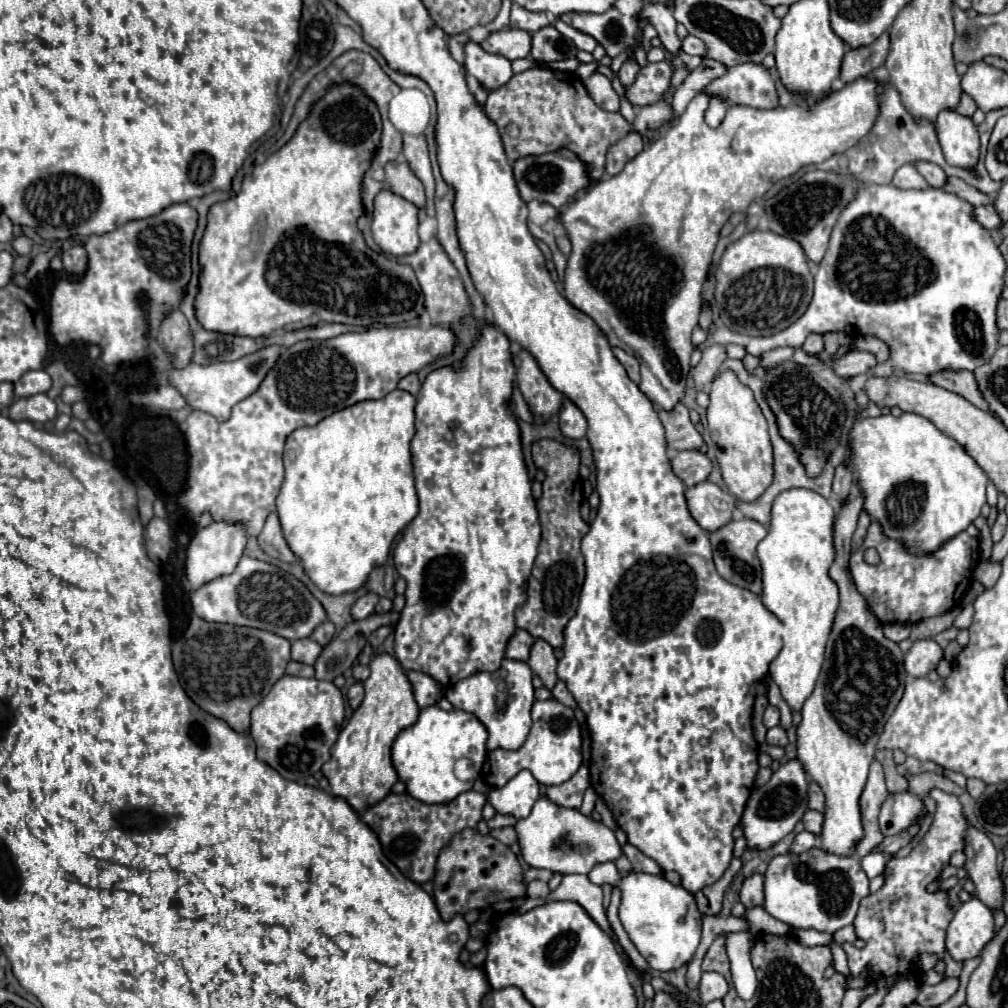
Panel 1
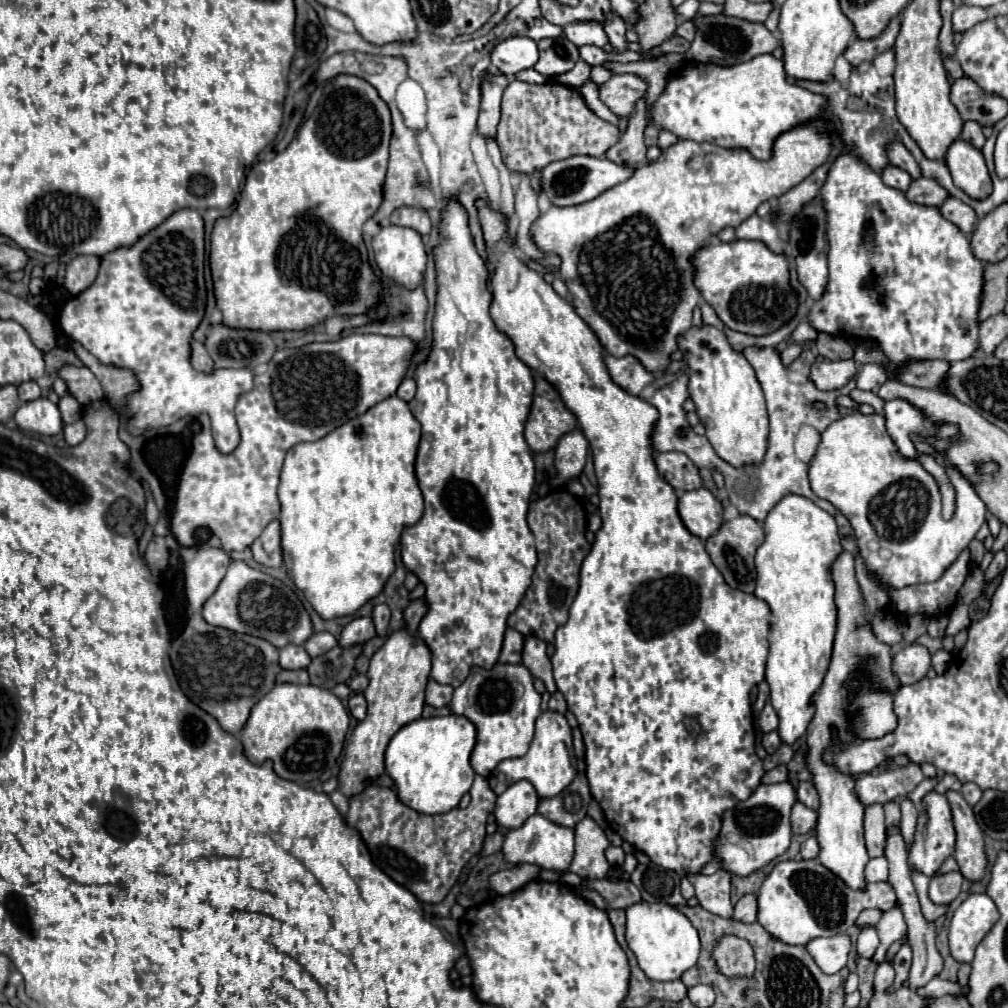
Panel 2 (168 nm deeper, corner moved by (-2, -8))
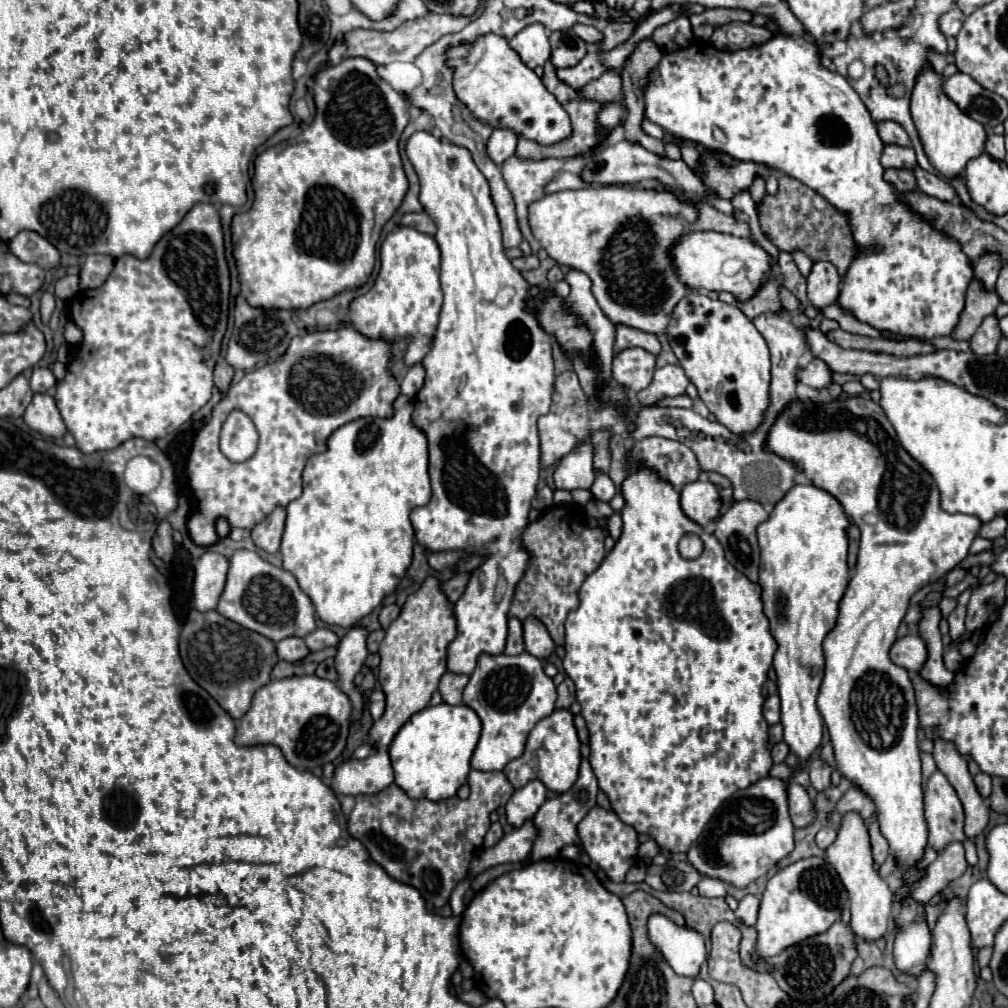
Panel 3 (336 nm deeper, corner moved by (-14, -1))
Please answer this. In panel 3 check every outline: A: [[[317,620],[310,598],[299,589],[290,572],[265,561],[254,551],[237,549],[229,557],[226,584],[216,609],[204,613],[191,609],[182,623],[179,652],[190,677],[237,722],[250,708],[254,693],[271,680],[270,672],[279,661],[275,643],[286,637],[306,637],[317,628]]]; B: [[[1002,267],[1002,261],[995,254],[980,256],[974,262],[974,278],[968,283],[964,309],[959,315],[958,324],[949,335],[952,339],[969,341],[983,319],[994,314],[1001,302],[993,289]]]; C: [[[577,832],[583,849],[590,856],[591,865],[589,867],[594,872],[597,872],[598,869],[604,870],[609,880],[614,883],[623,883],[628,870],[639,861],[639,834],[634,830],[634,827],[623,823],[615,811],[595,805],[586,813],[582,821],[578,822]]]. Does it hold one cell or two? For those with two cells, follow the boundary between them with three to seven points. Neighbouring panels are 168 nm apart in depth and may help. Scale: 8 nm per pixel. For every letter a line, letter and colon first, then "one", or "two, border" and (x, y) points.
A: two, border (214, 610), (251, 630), (259, 632), (274, 643)
B: two, border (974, 277), (985, 290), (992, 290)
C: one

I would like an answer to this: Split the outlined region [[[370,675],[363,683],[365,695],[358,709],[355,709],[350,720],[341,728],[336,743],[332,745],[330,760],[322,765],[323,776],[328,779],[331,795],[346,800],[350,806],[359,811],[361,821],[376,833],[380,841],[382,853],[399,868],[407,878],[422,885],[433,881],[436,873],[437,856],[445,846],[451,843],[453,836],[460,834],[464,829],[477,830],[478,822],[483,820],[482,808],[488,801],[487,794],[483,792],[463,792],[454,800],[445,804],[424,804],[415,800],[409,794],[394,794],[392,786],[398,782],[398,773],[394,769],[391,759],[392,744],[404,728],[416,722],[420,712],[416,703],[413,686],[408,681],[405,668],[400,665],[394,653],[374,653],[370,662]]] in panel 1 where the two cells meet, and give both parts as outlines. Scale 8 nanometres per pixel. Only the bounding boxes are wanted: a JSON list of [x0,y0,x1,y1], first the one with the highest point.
[[321,653,421,814],[360,790,487,885]]

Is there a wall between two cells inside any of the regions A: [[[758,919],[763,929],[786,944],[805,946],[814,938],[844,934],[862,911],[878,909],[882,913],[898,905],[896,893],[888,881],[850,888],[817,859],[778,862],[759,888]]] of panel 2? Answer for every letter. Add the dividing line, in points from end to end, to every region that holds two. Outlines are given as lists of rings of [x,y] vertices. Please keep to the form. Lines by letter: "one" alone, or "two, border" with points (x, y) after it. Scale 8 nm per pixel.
A: one

